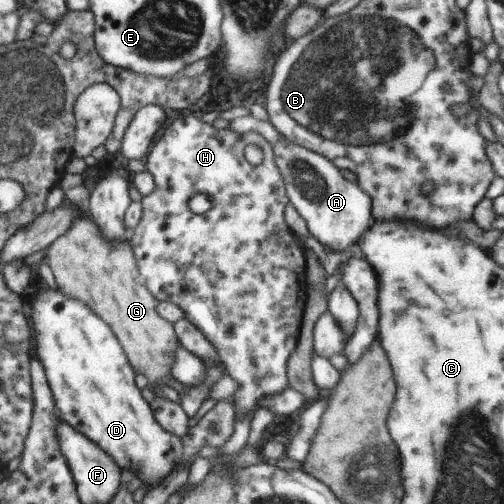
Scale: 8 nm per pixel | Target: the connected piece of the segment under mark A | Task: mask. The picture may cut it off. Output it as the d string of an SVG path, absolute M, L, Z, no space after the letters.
M281 136L272 148L275 162L287 182L288 196L298 214L304 218L310 234L324 246L325 251L340 252L355 248L374 221L371 196L358 183L346 180L340 168L320 153L290 144Z

